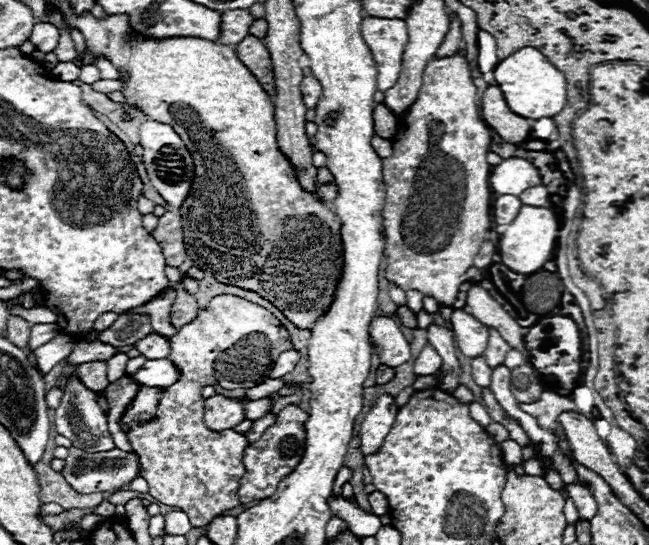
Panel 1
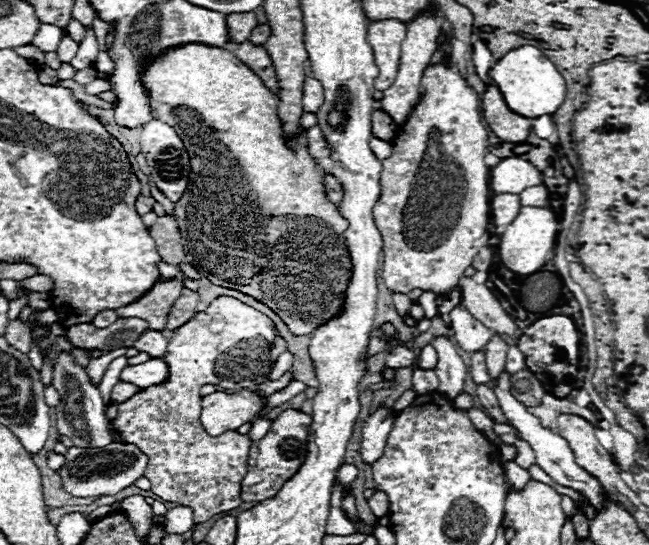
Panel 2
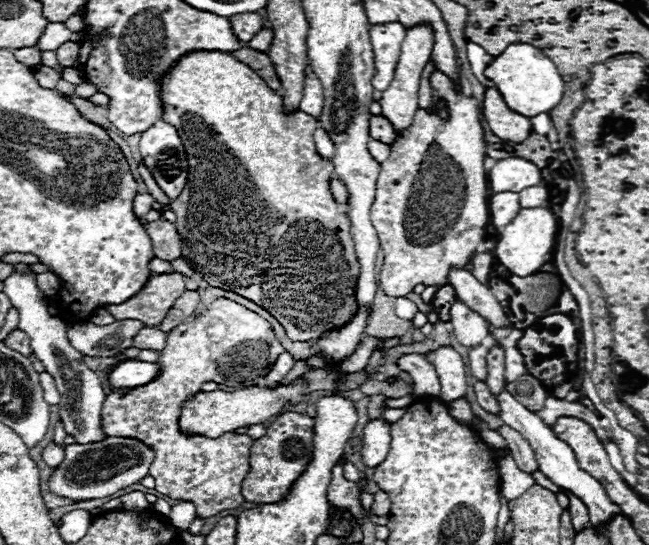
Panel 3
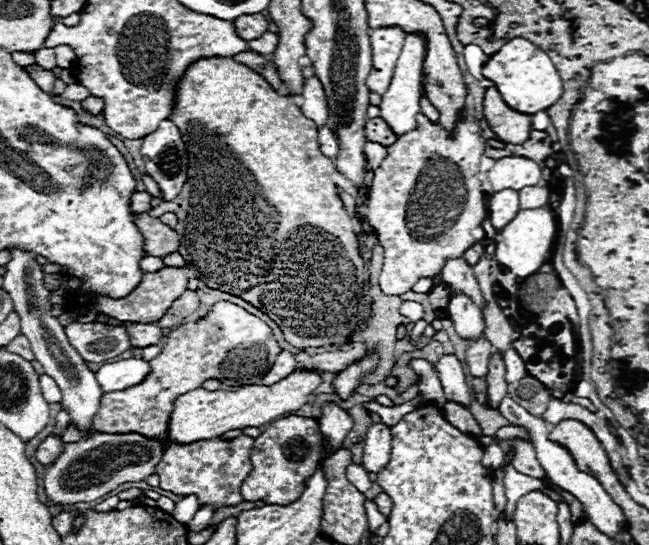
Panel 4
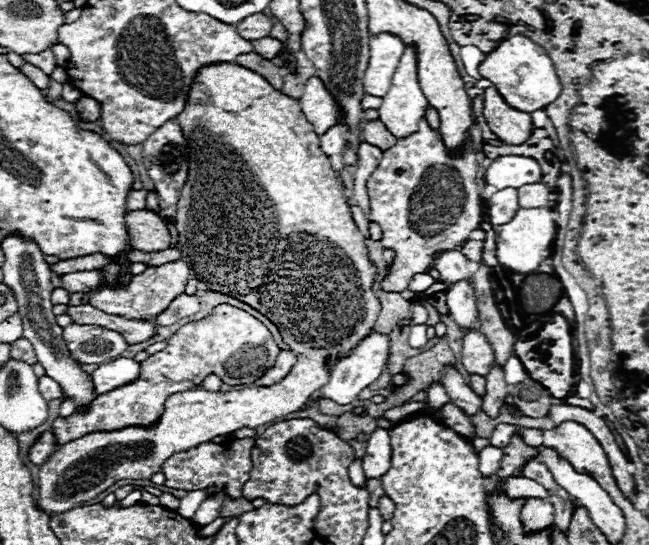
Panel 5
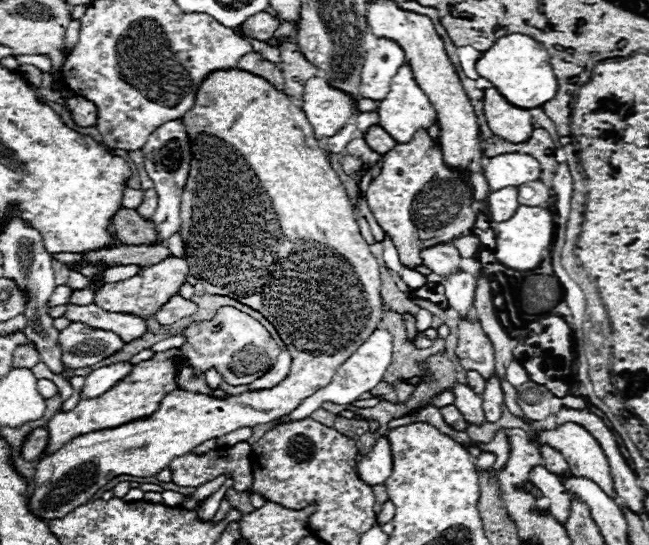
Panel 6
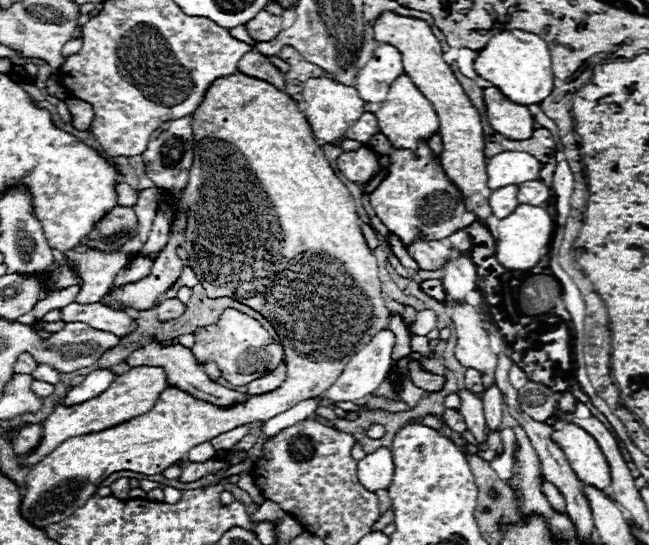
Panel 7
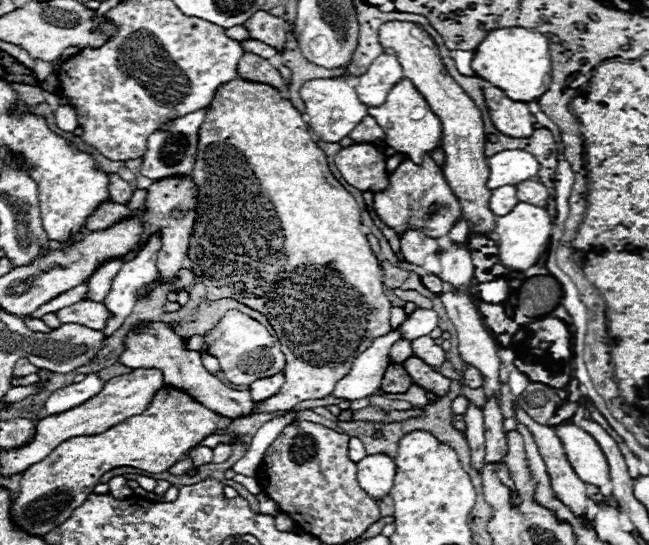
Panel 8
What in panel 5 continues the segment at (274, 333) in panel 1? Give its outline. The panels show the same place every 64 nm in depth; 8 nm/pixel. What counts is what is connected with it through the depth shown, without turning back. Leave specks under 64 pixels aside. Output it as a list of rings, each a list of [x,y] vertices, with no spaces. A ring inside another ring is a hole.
[[[218,304],[208,318],[184,324],[174,336],[168,338],[168,346],[162,352],[144,360],[140,378],[136,382],[130,382],[120,390],[100,394],[92,402],[88,414],[56,418],[52,432],[62,446],[90,432],[112,432],[128,426],[148,428],[160,420],[164,402],[170,394],[186,392],[194,386],[200,386],[208,374],[216,374],[230,386],[252,384],[262,374],[266,374],[266,370],[270,370],[278,352],[280,348],[276,346],[270,330],[260,320],[236,306]],[[240,438],[234,440],[234,444],[212,444],[206,442],[202,446],[196,446],[194,450],[186,450],[182,454],[174,454],[166,460],[166,466],[162,466],[162,474],[166,476],[164,486],[176,488],[176,490],[204,490],[206,486],[214,486],[214,494],[226,490],[226,496],[232,500],[238,500],[242,496],[242,484],[250,478],[252,462],[250,462],[250,450],[252,450],[254,438]]]

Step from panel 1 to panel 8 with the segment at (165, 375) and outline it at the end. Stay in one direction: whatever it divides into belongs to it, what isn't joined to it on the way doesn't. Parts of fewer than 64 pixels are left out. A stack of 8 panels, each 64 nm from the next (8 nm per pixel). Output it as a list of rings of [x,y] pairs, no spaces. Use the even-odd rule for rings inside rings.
[[[92,372],[82,382],[70,384],[66,388],[52,392],[50,398],[46,400],[44,410],[38,414],[38,420],[52,416],[52,414],[58,414],[58,412],[66,412],[70,408],[76,408],[76,406],[84,404],[86,400],[90,400],[92,396],[96,396],[102,388],[104,388],[104,380],[100,380],[98,372]]]

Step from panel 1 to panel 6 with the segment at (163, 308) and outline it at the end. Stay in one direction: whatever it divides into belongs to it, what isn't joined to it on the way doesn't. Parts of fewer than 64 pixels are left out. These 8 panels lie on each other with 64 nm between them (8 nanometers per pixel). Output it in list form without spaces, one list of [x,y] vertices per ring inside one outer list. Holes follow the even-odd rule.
[[[216,70],[216,74],[210,74],[210,78],[198,88],[194,110],[182,116],[182,124],[186,126],[192,146],[190,174],[180,206],[182,222],[178,230],[184,240],[184,260],[170,256],[134,278],[106,284],[96,292],[94,302],[110,312],[130,312],[142,318],[154,316],[156,310],[160,310],[174,294],[178,294],[182,284],[186,284],[190,266],[190,274],[204,284],[206,292],[230,296],[254,308],[276,326],[286,350],[292,354],[290,374],[270,390],[246,390],[242,394],[228,394],[226,398],[174,390],[164,396],[158,412],[146,420],[88,432],[70,440],[36,464],[36,484],[34,494],[30,496],[30,510],[38,518],[52,520],[66,516],[76,506],[86,504],[100,488],[120,474],[142,478],[154,476],[174,458],[192,452],[210,438],[220,438],[244,426],[254,428],[290,414],[290,410],[298,408],[304,398],[332,382],[336,368],[346,362],[358,346],[362,346],[382,320],[384,306],[380,298],[378,262],[360,236],[354,206],[334,172],[328,154],[314,138],[312,126],[302,108],[296,106],[290,96],[246,70]]]

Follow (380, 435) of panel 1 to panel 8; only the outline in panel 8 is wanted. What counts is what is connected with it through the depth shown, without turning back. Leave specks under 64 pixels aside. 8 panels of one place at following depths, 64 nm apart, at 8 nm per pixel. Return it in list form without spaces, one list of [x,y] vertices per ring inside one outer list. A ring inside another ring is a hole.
[[[370,454],[358,462],[358,482],[376,500],[386,496],[396,476],[396,464],[386,454]]]

